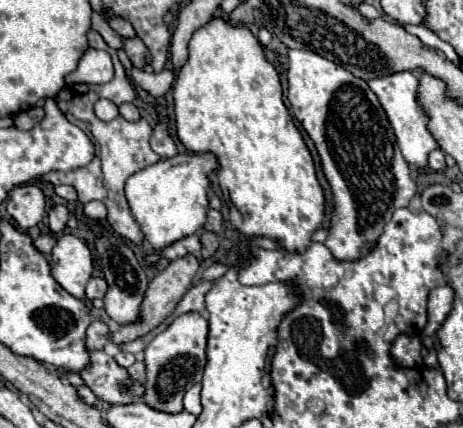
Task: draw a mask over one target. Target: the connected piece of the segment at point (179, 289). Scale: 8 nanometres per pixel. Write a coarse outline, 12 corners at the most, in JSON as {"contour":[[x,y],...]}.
{"contour":[[173,260],[151,280],[137,322],[111,332],[115,344],[145,336],[175,310],[199,262]]}

